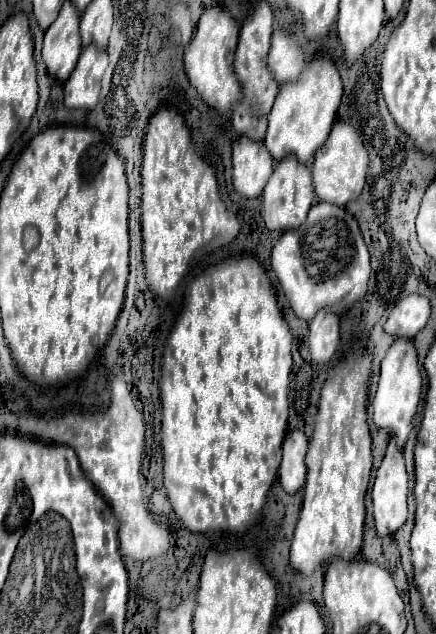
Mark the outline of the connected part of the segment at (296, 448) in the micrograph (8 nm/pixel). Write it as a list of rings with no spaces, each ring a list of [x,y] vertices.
[[[301,430],[289,432],[283,442],[283,462],[279,468],[279,482],[287,494],[297,494],[305,484],[305,452],[305,434]]]

